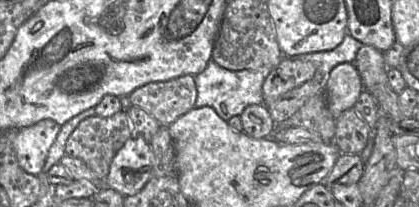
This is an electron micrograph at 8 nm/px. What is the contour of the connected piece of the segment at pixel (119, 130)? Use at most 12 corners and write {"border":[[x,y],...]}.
{"border":[[127,111],[81,121],[65,153],[106,179],[131,137]]}

